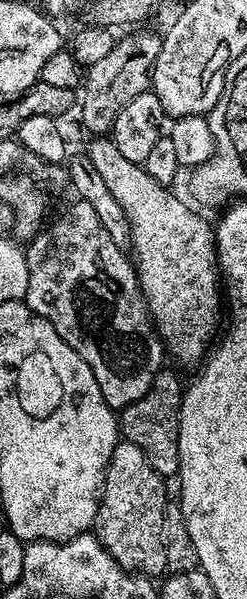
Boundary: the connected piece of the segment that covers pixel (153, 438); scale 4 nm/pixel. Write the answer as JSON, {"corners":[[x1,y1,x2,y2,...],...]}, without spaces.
{"corners":[[164,367,153,379,147,394,132,405,126,405,118,418,119,428,125,440,141,447,141,451,145,451,145,459,149,459,149,464,153,466,153,471,160,473,164,479,174,478,179,472,179,412,184,388,184,382,179,382,178,375,170,367]]}

